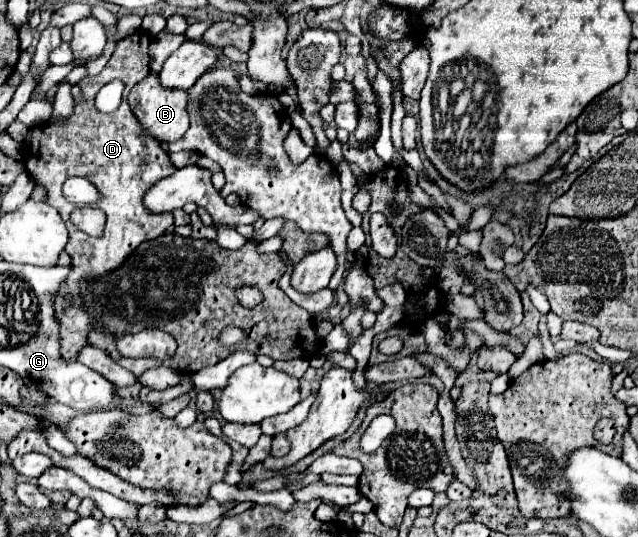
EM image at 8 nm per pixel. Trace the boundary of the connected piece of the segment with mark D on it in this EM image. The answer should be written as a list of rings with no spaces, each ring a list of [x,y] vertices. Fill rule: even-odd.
[[[137,31],[127,39],[119,41],[105,69],[95,77],[85,77],[79,81],[85,93],[85,101],[81,105],[75,105],[73,115],[33,127],[23,141],[27,173],[35,179],[37,185],[45,187],[45,203],[51,203],[51,207],[55,207],[61,213],[69,229],[69,243],[65,251],[71,255],[71,263],[75,269],[57,293],[55,313],[61,323],[61,355],[71,361],[75,359],[79,349],[87,345],[87,333],[93,323],[91,317],[81,309],[79,281],[93,279],[111,269],[117,269],[125,261],[125,257],[133,249],[137,249],[139,243],[163,235],[167,227],[173,225],[173,213],[147,211],[143,205],[143,197],[147,189],[151,189],[151,185],[175,173],[177,167],[171,163],[169,153],[161,147],[161,143],[155,141],[155,137],[147,137],[147,133],[143,133],[143,125],[135,121],[135,113],[131,113],[131,107],[125,101],[131,87],[139,83],[143,77],[147,77],[149,73],[147,47],[149,47],[149,35],[143,31]],[[113,79],[121,79],[125,83],[123,101],[117,111],[101,113],[95,109],[95,95],[105,83]],[[71,175],[89,177],[103,193],[103,199],[97,205],[107,215],[105,231],[101,237],[91,237],[79,231],[69,221],[69,213],[73,211],[73,205],[65,201],[61,193],[61,185]]]

